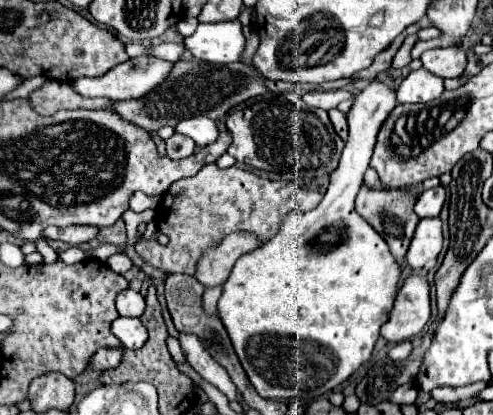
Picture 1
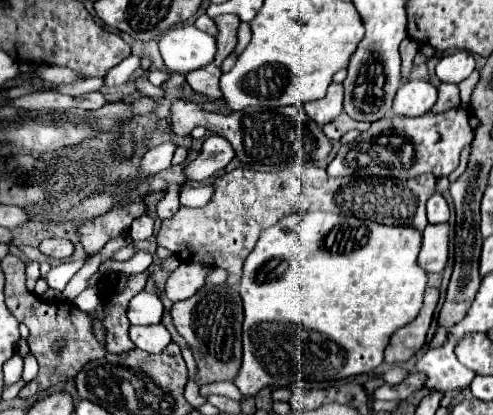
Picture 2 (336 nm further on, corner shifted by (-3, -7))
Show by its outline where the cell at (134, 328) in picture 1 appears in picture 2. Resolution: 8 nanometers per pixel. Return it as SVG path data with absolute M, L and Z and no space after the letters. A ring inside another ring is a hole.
M130 326L130 338L136 348L148 354L160 354L170 344L170 332L162 326Z

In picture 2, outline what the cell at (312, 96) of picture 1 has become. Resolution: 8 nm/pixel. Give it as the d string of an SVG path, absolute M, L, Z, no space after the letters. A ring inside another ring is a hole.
M332 82L328 86L328 94L322 100L314 100L308 104L302 104L302 112L308 114L310 120L324 126L332 122L342 112L342 100L344 100L344 88L338 82Z

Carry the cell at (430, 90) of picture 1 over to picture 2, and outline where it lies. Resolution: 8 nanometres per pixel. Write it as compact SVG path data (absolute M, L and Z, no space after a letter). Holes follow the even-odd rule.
M410 80L402 84L394 96L394 112L398 116L422 116L436 102L436 88L426 80Z

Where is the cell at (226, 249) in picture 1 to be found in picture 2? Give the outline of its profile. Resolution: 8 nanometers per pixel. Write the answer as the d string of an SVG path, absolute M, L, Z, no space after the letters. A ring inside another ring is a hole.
M182 262L168 278L164 294L168 300L172 302L180 302L190 298L196 290L200 290L204 286L206 280L206 266L204 264L196 264L196 262Z

